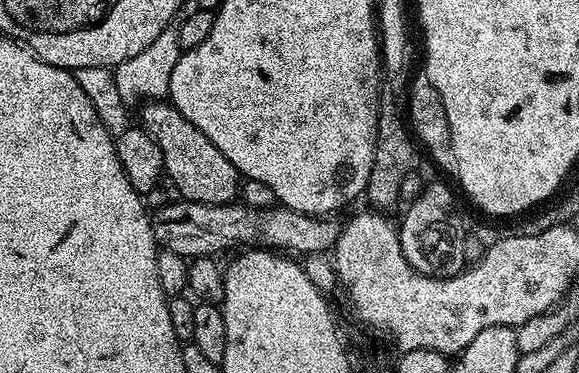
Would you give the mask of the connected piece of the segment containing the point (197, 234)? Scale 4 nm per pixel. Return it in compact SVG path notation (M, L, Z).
M176 199L170 205L161 205L151 213L151 231L158 246L186 259L213 257L232 245L237 247L260 247L270 251L297 253L325 253L332 250L341 233L342 222L332 216L312 217L299 211L291 211L280 203L268 207L230 203L208 205L198 201Z

